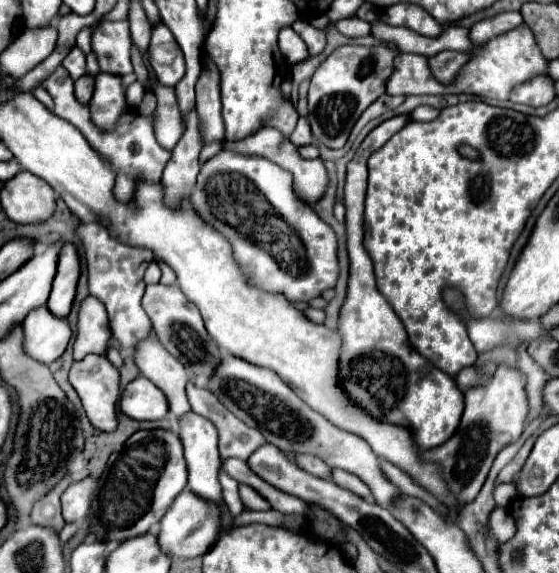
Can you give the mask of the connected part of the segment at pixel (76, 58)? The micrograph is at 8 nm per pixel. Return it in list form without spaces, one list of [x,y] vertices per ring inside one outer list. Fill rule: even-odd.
[[[74,46],[74,48],[70,50],[70,54],[64,58],[62,66],[70,72],[70,76],[72,76],[74,80],[78,80],[80,76],[86,74],[86,56],[84,56],[84,52],[82,52],[78,46]]]

